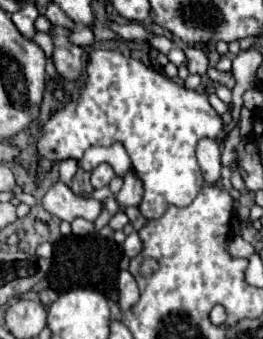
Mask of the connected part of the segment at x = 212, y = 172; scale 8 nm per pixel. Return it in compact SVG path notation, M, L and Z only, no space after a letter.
M200 139L198 141L198 147L196 147L196 157L198 157L198 163L202 167L202 173L204 173L204 181L206 183L218 183L220 181L220 147L214 139Z

